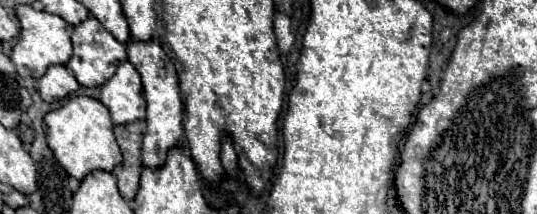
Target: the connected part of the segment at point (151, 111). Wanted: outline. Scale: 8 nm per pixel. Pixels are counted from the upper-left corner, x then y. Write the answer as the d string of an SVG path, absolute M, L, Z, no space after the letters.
M157 39L129 41L127 55L129 55L129 61L135 65L135 69L141 75L143 93L145 93L145 101L147 101L147 131L143 135L143 165L159 167L165 163L169 147L183 143L183 123L181 123L183 121L183 103L181 103L181 95L179 95L177 71Z

